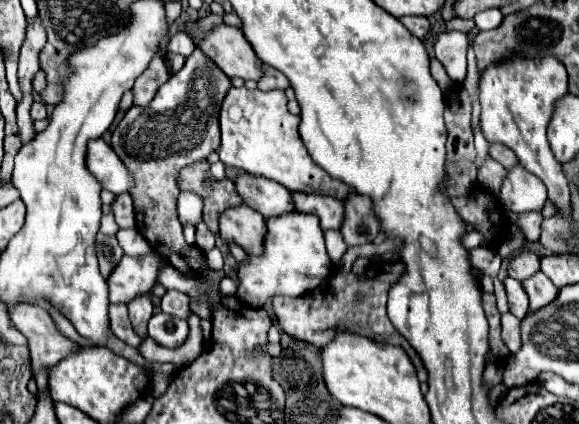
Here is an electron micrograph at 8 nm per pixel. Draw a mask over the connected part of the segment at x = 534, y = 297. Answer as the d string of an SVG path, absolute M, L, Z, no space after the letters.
M542 272L534 274L532 278L524 280L522 284L524 284L524 288L528 292L528 298L530 298L530 312L536 312L538 308L544 308L544 304L550 304L558 296L558 288L554 288L550 278Z

